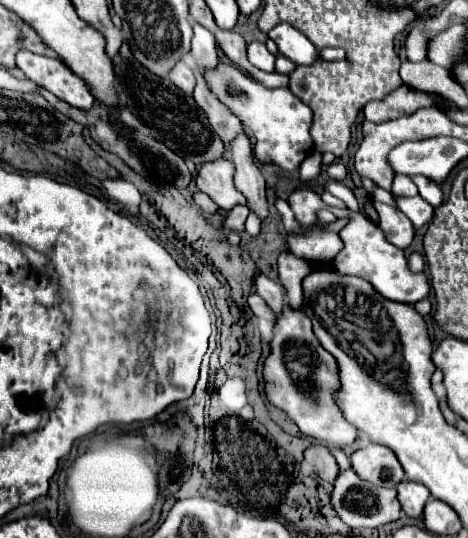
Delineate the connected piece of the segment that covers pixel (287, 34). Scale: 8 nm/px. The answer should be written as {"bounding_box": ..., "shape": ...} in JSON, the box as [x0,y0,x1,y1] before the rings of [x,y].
{"bounding_box":[269,25,317,65],"shape":[[[277,25],[269,31],[269,39],[273,39],[279,47],[279,53],[291,59],[295,65],[311,65],[317,59],[317,49],[313,43],[291,25]]]}

